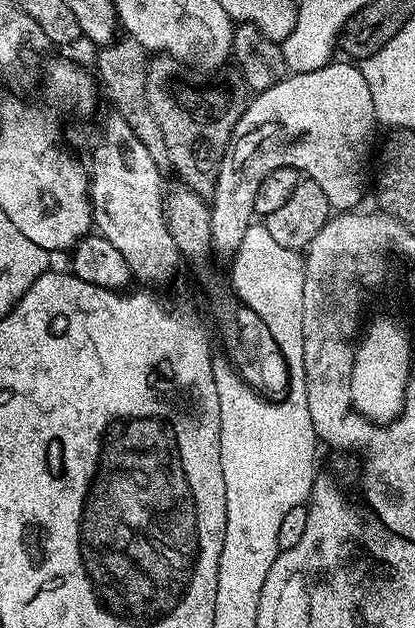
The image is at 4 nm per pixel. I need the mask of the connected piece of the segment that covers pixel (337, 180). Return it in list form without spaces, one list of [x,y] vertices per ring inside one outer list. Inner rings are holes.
[[[350,61],[338,62],[328,62],[312,73],[287,74],[286,78],[272,85],[272,89],[257,92],[247,102],[240,121],[236,121],[230,142],[216,164],[214,194],[210,203],[212,251],[215,256],[232,257],[238,252],[240,241],[244,241],[244,233],[255,218],[256,189],[260,189],[264,177],[276,169],[295,167],[303,176],[316,179],[333,210],[338,213],[355,210],[359,204],[358,195],[368,191],[366,162],[372,159],[370,138],[376,128],[372,92],[368,90],[368,81],[364,81],[361,66]]]

